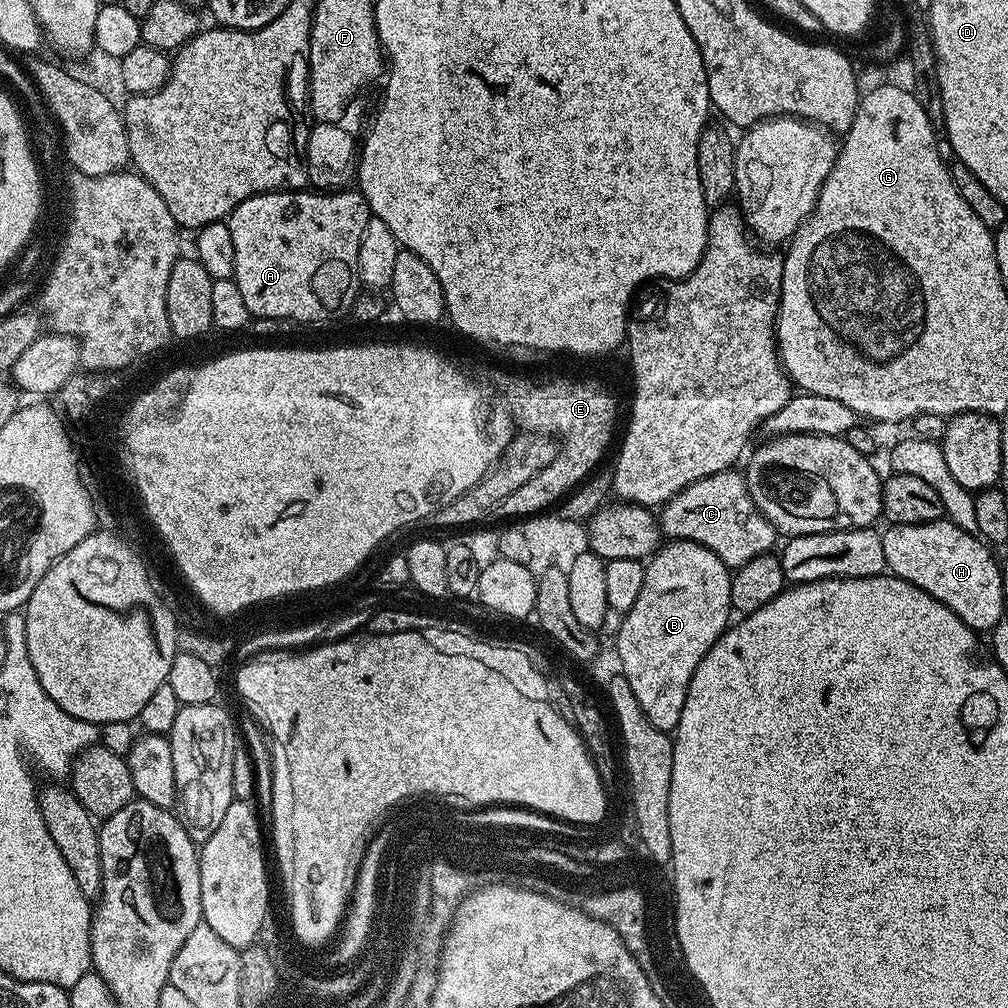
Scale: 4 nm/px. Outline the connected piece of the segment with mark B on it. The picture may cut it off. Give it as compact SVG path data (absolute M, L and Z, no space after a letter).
M672 540L665 543L647 561L642 578L642 590L638 593L634 606L630 606L630 610L623 613L621 620L624 621L621 622L620 629L616 632L616 656L620 659L619 671L626 678L626 682L630 682L630 690L634 690L634 698L638 698L638 706L642 706L642 714L646 714L646 718L650 718L650 722L654 722L654 726L658 726L658 730L669 734L675 733L678 718L682 718L682 705L686 702L686 690L690 686L690 678L694 678L694 670L698 670L698 662L702 662L702 658L706 658L710 646L714 646L714 642L718 642L718 638L724 633L725 628L729 627L730 619L728 620L728 616L733 615L732 603L730 602L731 581L732 572L724 565L722 558L718 558L718 554L714 554L706 546L693 540Z

